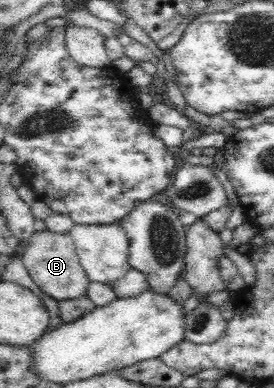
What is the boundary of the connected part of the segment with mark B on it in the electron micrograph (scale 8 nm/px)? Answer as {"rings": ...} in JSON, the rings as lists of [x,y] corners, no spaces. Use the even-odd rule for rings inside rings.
{"rings":[[[49,229],[36,231],[30,237],[21,261],[39,289],[57,301],[82,297],[90,283],[76,254],[74,241],[68,233],[55,233]]]}

